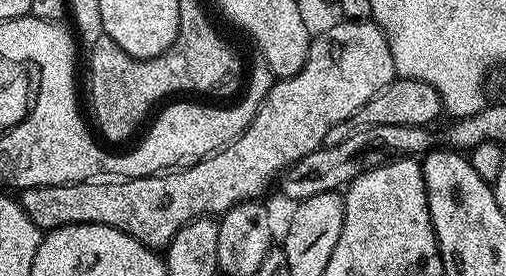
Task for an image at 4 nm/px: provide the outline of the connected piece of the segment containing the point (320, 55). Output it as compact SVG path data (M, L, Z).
M343 19L340 22L340 25L329 26L324 33L314 34L309 55L305 59L305 67L301 67L297 75L284 77L272 84L247 130L237 140L229 142L225 148L210 153L208 157L193 163L187 169L155 173L152 177L92 179L72 181L70 185L42 185L25 189L21 193L24 211L41 231L60 229L66 225L104 225L127 233L148 249L159 251L194 217L222 215L228 213L237 203L258 198L259 192L270 181L272 184L287 166L321 148L329 130L337 127L342 121L351 121L386 85L396 80L393 55L378 25L370 20Z

